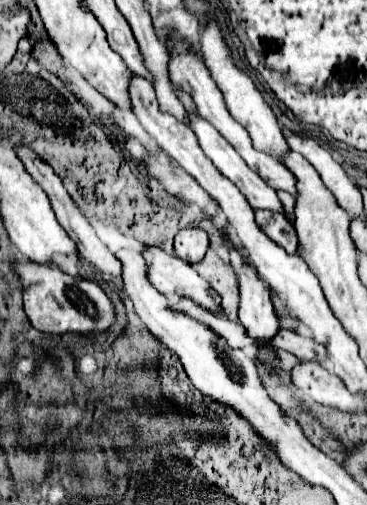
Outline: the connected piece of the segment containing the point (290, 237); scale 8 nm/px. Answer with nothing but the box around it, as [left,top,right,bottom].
[254,210,298,254]

